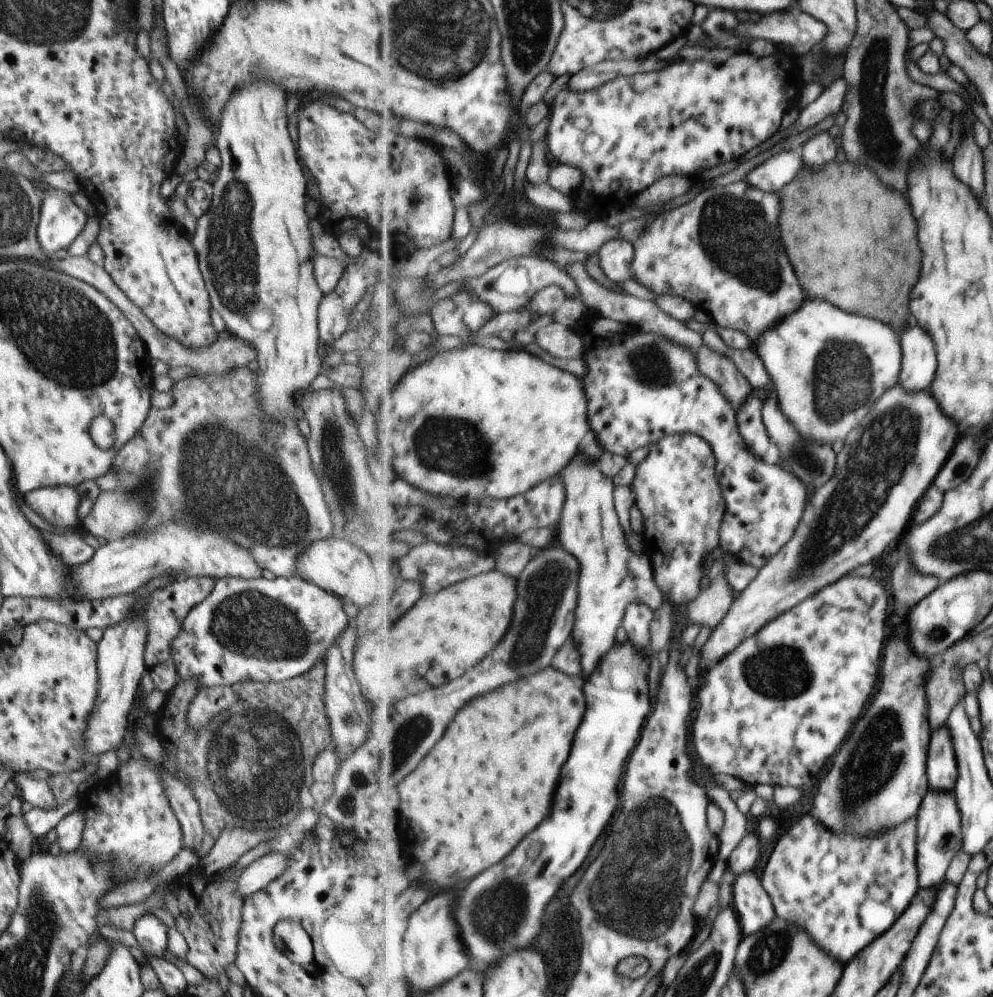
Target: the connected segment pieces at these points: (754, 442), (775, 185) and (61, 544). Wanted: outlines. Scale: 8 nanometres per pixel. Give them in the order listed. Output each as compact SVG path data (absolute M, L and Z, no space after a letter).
M750 393L747 402L738 412L741 436L757 458L763 458L767 454L769 443L772 442L762 412L765 402L763 398Z
M800 150L782 151L752 169L745 180L763 192L779 193L799 176L803 164Z
M69 529L61 534L53 534L53 532L43 530L40 532L43 540L49 544L49 548L53 548L53 553L56 553L65 564L74 568L91 560L95 547L89 546L89 543L85 544L81 535L75 534Z

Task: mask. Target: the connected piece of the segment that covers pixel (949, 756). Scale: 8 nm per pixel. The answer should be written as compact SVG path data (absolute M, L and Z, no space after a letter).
M947 726L932 732L928 757L929 790L953 790L959 778L953 738Z

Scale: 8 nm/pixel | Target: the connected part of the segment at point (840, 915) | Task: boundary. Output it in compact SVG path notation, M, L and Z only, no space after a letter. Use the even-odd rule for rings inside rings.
M807 814L781 836L761 882L769 896L773 896L781 918L809 928L807 932L813 940L847 966L863 948L889 932L920 893L917 817L889 832L849 836L823 828L819 820ZM827 858L837 858L837 868L829 882L819 872L819 864Z

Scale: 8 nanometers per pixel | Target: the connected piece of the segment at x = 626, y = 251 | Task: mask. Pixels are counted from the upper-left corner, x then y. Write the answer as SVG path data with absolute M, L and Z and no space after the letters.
M609 240L599 250L601 256L601 268L613 282L621 282L631 276L631 264L635 256L635 248L627 240Z

